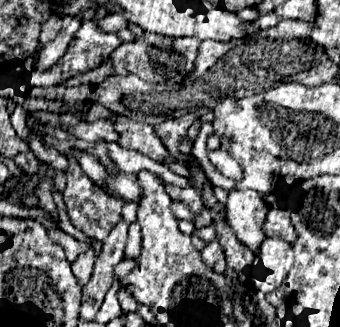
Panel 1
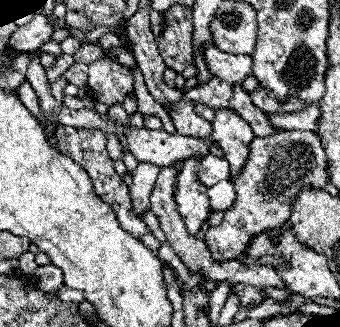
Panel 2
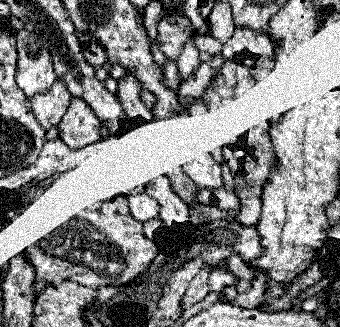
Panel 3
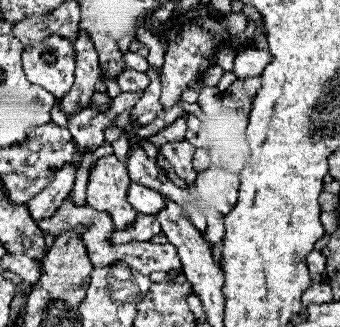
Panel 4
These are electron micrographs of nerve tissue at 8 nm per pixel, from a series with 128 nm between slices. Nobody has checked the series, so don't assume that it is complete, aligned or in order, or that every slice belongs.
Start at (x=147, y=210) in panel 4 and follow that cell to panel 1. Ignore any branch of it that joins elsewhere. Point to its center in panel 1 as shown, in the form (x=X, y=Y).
(x=231, y=168)

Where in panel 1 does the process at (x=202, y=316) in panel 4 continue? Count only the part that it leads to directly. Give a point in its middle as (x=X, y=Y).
(x=294, y=131)

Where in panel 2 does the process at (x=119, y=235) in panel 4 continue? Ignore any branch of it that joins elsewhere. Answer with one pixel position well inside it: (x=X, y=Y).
(x=222, y=196)

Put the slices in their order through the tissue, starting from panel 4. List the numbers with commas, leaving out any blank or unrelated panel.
4, 2, 3, 1

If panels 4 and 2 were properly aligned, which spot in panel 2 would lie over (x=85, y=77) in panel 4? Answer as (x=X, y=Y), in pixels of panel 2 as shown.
(x=203, y=47)

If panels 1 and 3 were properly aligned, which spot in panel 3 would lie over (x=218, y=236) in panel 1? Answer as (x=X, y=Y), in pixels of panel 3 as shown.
(x=93, y=83)

